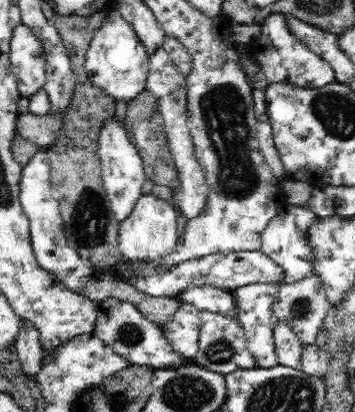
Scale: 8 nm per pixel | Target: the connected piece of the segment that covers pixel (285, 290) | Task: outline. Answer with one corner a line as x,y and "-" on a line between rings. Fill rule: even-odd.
315,274
304,277
295,283
281,283
275,303
273,303
274,323
289,324
303,345
313,345
330,306
323,282

